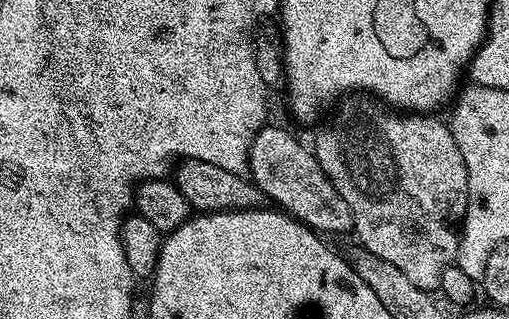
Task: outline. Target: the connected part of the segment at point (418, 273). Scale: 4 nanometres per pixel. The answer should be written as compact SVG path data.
M348 94L338 101L337 107L327 125L316 134L313 151L321 170L337 186L337 194L345 198L353 214L358 243L377 254L377 258L397 266L413 286L438 289L441 274L455 264L467 209L465 158L457 150L450 127L435 114L393 114L388 105L370 94Z

